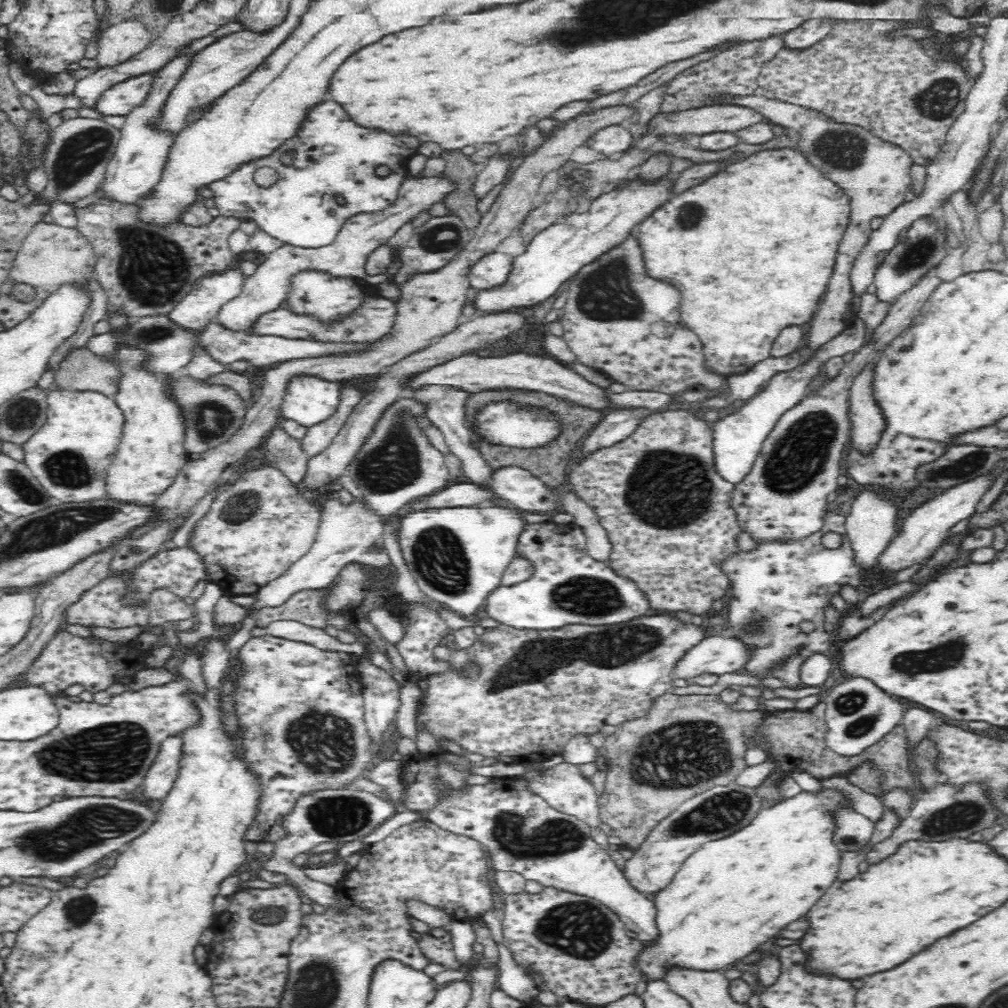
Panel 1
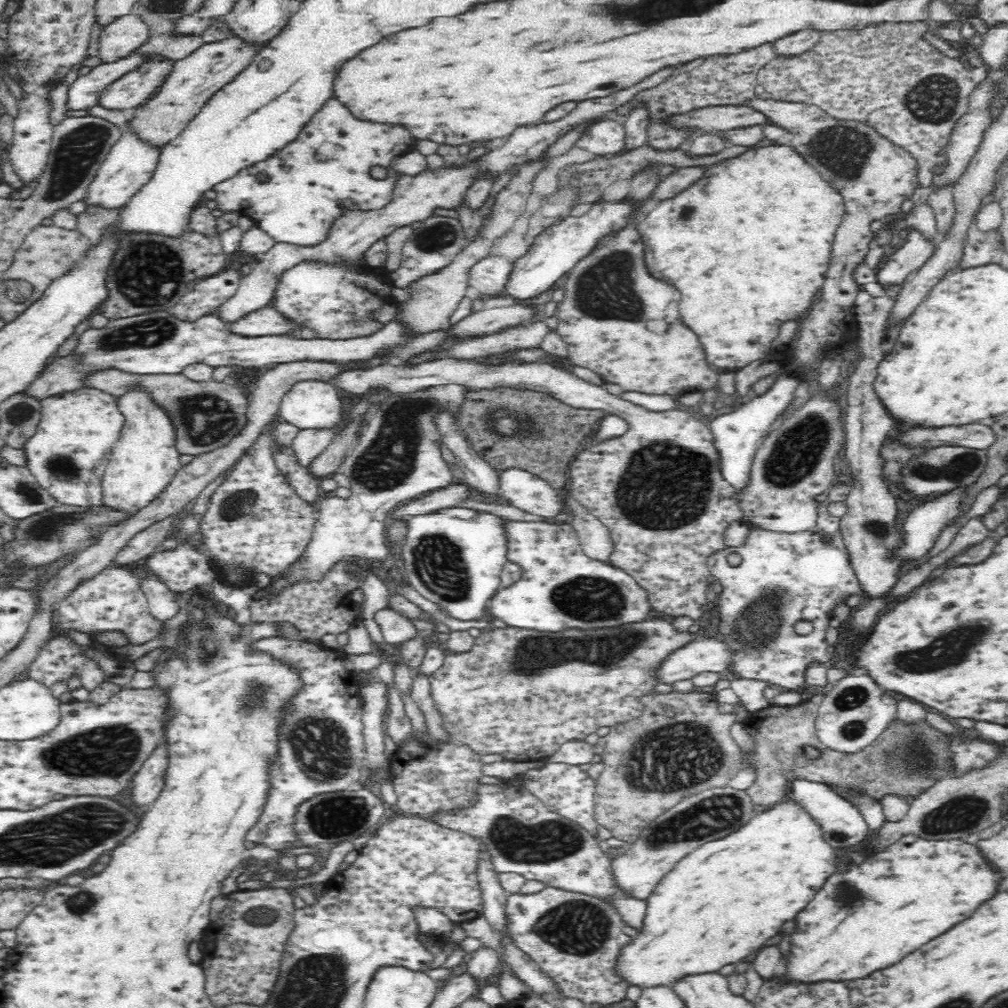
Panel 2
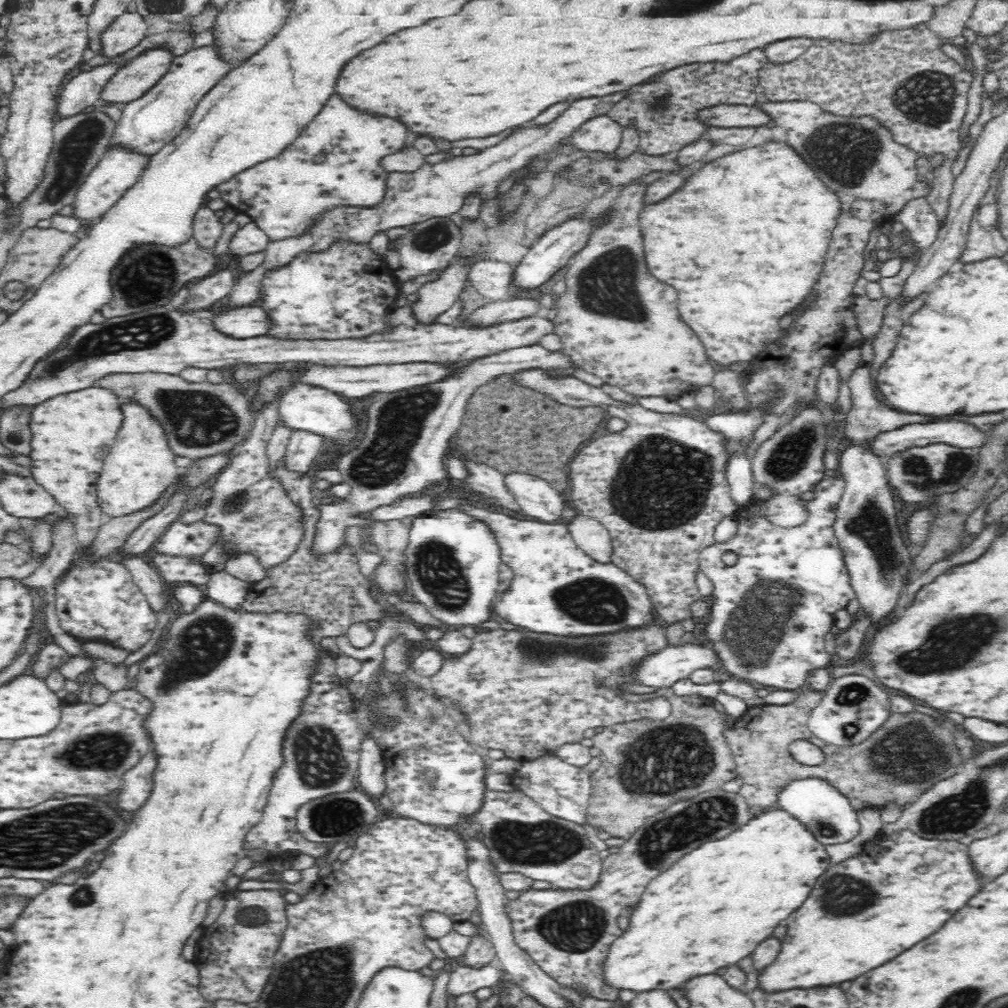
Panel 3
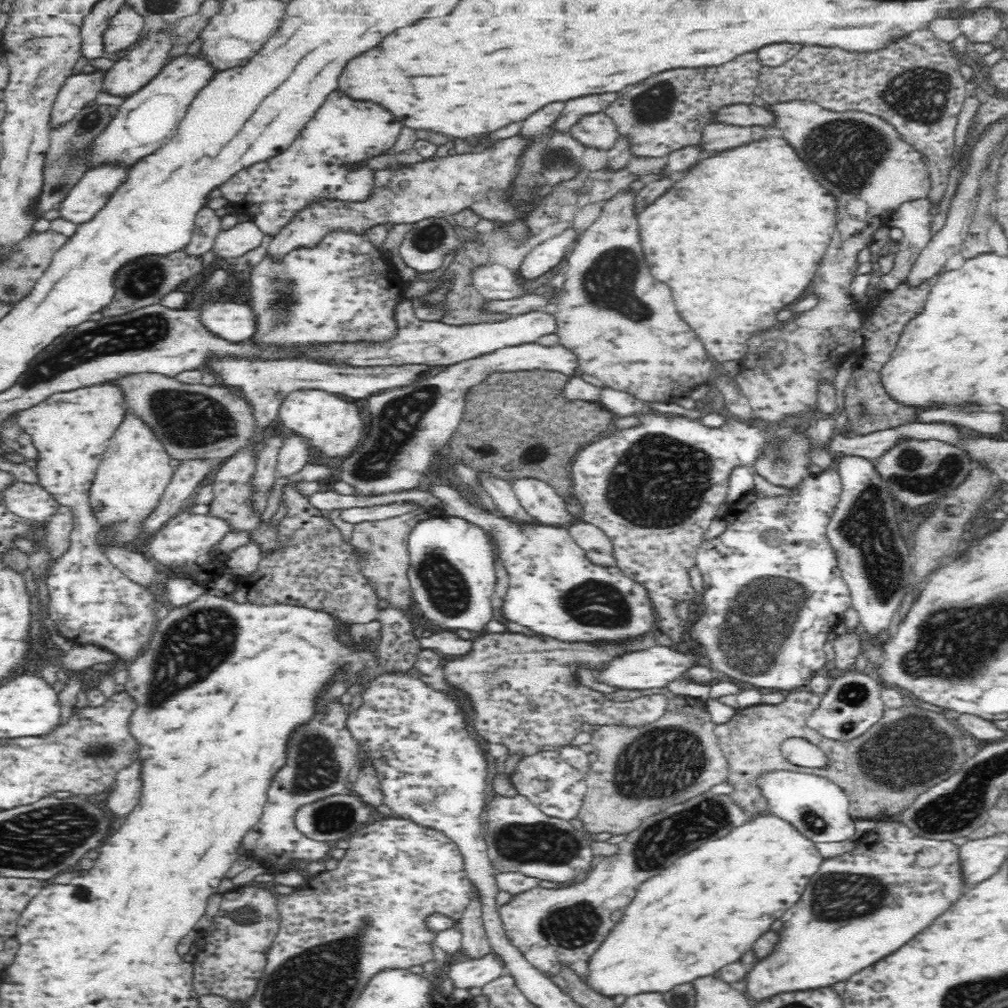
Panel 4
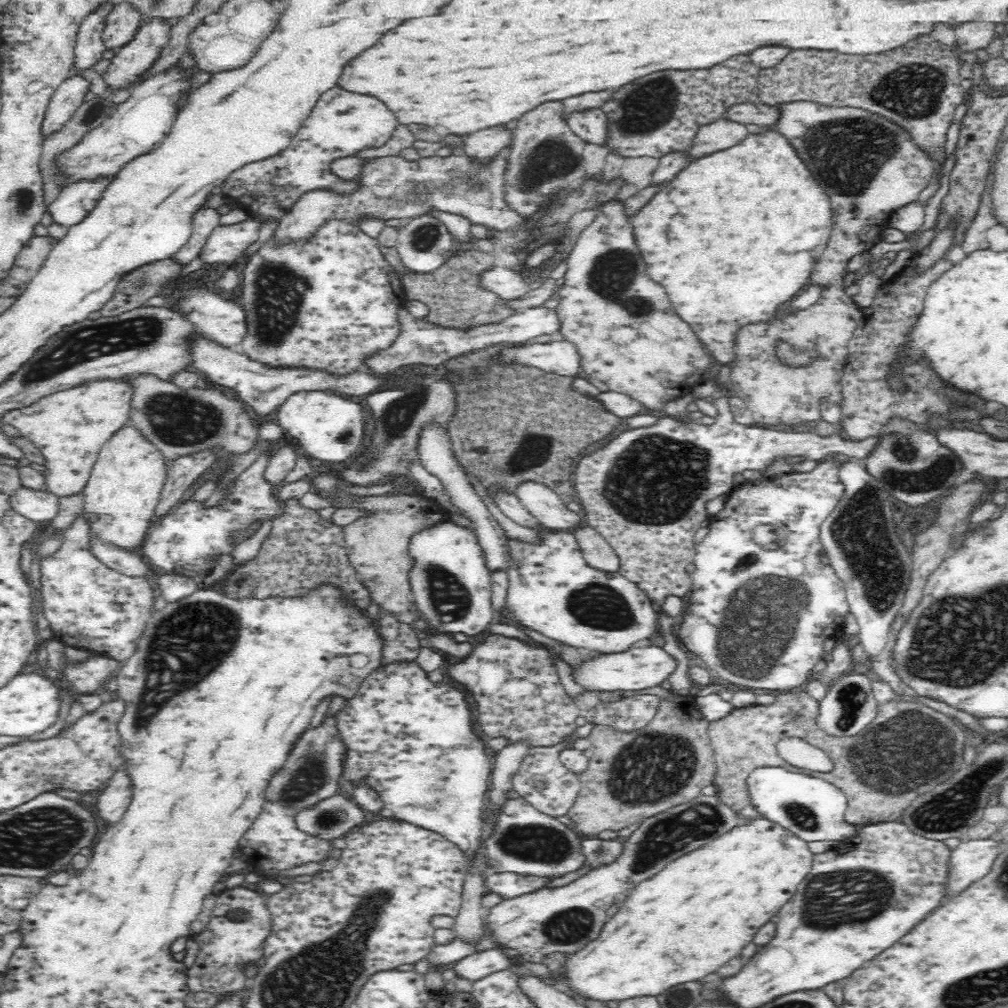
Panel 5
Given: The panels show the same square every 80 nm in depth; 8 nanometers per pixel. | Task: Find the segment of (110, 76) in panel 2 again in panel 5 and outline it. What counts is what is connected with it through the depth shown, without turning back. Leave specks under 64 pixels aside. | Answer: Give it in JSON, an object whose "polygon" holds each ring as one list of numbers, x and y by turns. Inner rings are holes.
{"polygon":[[73,74,56,87,50,102,48,102,44,120,42,120,42,137,44,139,59,132,62,126,70,120,72,114,84,102,83,99,88,90,90,90,90,82,76,74]]}

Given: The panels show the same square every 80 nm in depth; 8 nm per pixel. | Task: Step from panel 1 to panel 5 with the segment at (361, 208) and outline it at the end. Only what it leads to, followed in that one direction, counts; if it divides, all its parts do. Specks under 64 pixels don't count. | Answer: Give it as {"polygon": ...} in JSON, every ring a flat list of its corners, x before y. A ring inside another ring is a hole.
{"polygon":[[333,86,318,98,310,116,302,122,300,130,282,152,232,172,221,185,222,192,250,213,258,213,262,220,268,217,279,220,292,203,310,189,324,187,338,193,351,193,357,187,357,182,332,174,331,163,342,157,355,156,363,149,383,146,395,132,396,126,396,116,378,98]]}

